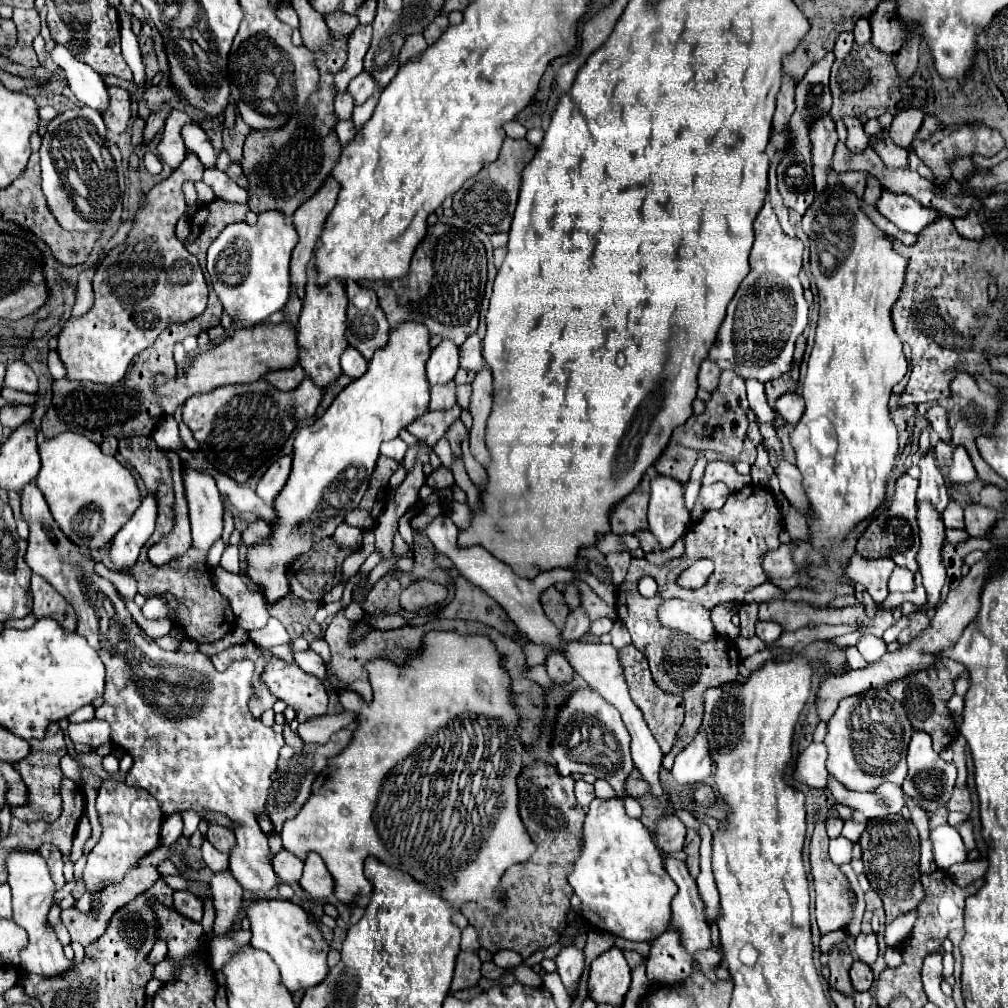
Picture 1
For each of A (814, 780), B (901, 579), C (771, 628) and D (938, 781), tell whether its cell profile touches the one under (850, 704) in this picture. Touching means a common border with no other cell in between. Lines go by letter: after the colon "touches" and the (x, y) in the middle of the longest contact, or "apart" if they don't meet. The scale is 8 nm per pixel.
A: touches (826, 759)
B: apart
C: apart
D: touches (905, 758)

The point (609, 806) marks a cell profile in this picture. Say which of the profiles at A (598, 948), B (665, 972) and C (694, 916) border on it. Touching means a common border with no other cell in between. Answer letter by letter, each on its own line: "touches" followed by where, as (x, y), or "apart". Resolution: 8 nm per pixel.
A: touches (602, 931)
B: touches (659, 935)
C: touches (674, 883)

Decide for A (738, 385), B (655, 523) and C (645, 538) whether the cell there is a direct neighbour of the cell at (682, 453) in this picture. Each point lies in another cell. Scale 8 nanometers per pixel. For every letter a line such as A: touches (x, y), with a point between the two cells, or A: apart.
A: touches (685, 445)
B: touches (672, 477)
C: apart

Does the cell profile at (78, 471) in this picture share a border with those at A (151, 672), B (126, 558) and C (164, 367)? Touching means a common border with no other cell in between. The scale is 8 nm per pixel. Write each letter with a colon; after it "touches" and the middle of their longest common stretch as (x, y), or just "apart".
A: touches (56, 521)
B: touches (126, 522)
C: touches (76, 433)

